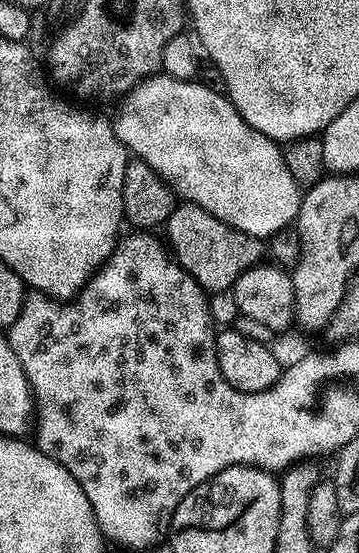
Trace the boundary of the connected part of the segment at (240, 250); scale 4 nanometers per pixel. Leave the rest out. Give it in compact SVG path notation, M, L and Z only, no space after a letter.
M179 203L164 225L165 243L178 265L207 293L230 292L236 278L254 267L264 256L264 244L257 236L249 236L208 214L195 204Z

